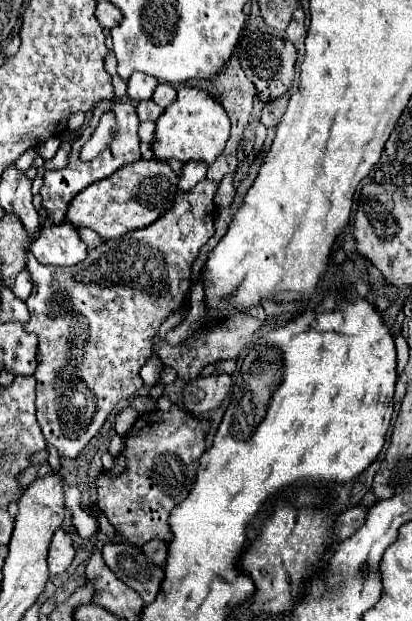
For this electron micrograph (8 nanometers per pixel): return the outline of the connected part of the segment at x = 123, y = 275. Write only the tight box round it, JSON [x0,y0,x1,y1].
[25,181,261,459]

